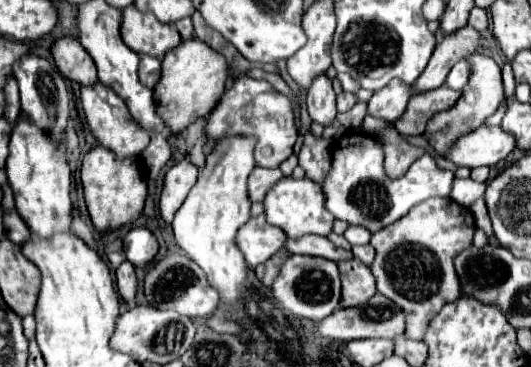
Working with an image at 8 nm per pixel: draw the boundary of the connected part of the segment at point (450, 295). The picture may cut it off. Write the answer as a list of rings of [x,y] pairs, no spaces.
[[[430,198],[414,206],[398,222],[372,234],[370,244],[376,248],[372,274],[376,288],[406,310],[406,338],[422,340],[430,320],[442,306],[460,298],[462,288],[454,258],[472,244],[474,228],[474,216],[468,208],[456,204],[452,198]]]

